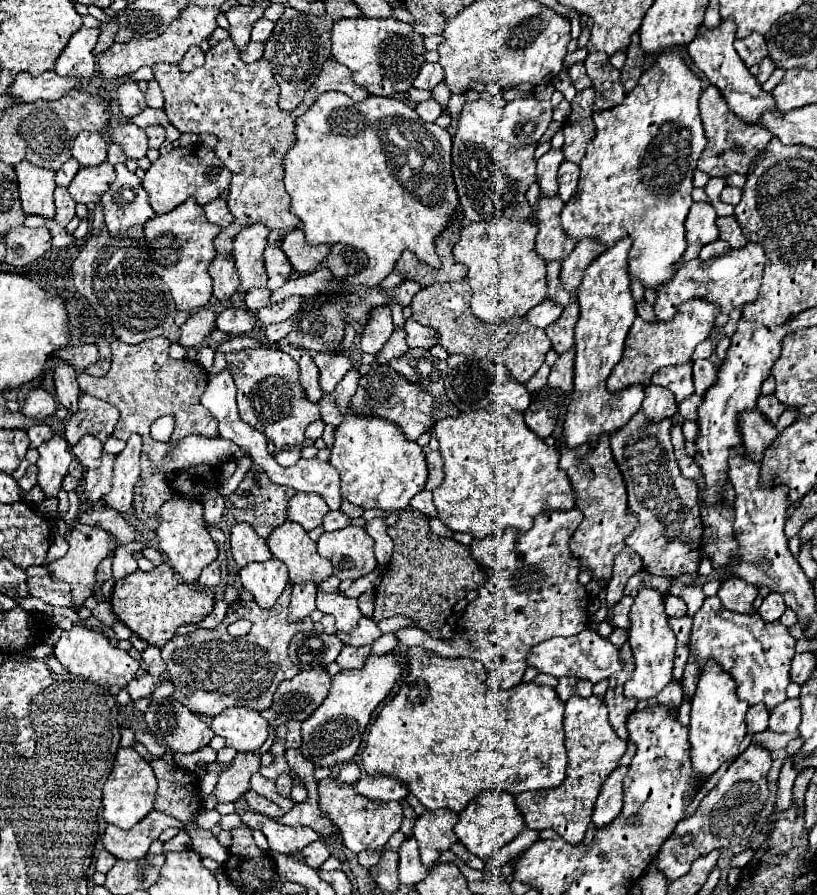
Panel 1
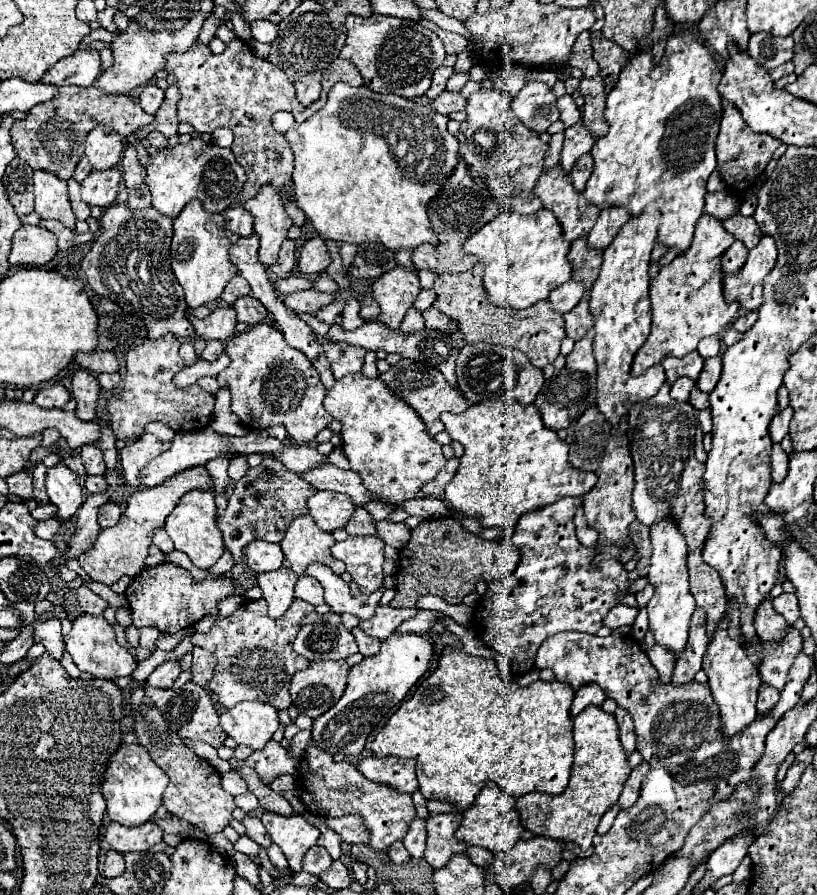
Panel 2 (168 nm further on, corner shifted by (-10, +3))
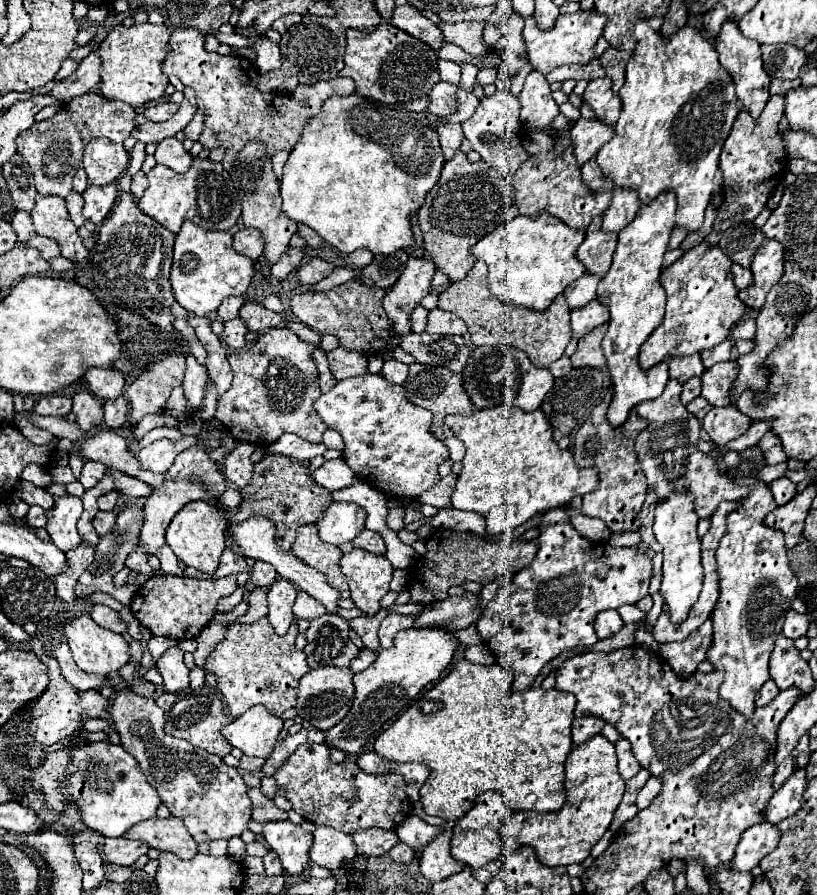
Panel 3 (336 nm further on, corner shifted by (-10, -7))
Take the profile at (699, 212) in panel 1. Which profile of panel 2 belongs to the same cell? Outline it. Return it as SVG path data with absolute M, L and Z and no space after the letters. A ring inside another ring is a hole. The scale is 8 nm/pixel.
M704 214L694 232L692 246L684 256L676 256L668 266L660 268L660 274L650 286L650 306L652 306L652 330L648 340L636 352L630 376L640 376L648 368L660 364L666 356L682 358L696 350L698 342L708 336L722 334L728 322L736 316L740 304L724 302L722 298L722 266L720 254L734 242L722 226L722 220Z

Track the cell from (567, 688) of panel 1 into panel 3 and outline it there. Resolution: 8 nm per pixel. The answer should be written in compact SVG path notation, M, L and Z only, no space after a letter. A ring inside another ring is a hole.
M582 716L582 718L574 718L572 724L572 740L574 746L580 746L584 742L588 742L588 738L600 734L604 728L604 722L596 716Z

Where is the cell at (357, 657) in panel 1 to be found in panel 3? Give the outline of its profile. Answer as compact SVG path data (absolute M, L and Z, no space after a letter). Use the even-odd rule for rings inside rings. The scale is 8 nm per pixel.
M382 608L376 616L360 616L360 618L352 618L350 626L356 634L360 634L364 648L378 652L380 650L380 642L378 642L378 628L384 616L388 616L390 608Z

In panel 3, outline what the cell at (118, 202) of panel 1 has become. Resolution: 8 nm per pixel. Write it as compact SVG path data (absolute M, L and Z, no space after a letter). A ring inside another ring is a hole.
M140 170L138 174L134 174L134 178L132 178L132 194L136 196L136 200L140 200L142 198L142 194L144 194L144 190L148 188L148 182L146 182L146 174Z

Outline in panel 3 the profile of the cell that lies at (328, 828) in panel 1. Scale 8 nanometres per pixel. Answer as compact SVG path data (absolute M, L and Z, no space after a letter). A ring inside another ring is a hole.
M380 828L360 830L360 832L352 834L352 838L358 846L358 854L364 854L364 856L382 856L400 842L396 838L396 832L380 830Z

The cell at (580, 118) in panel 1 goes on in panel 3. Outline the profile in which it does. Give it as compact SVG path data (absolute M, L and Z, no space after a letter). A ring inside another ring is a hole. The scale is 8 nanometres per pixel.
M610 78L592 80L582 98L596 112L596 116L606 124L614 124L622 112L620 96L616 92L612 92L612 80Z

